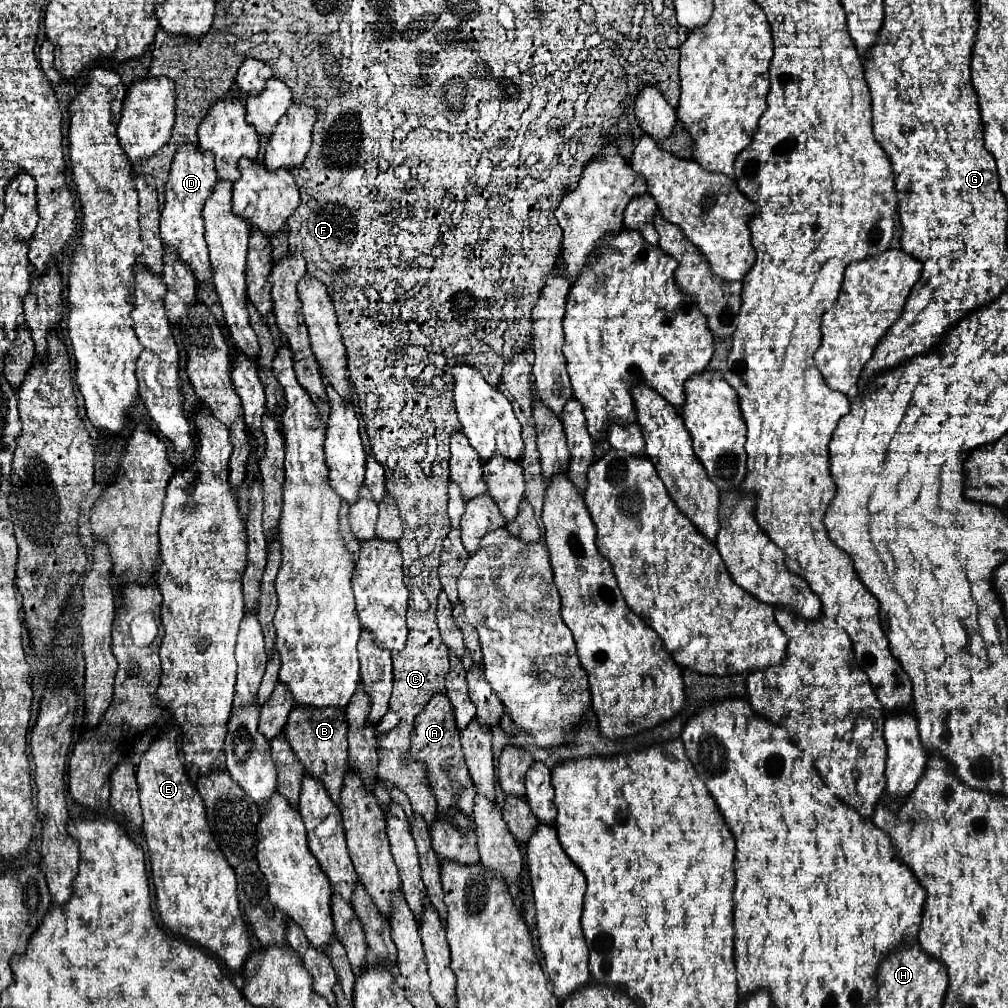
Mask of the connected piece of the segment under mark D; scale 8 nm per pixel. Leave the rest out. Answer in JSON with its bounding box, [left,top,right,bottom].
[160,147,218,283]

